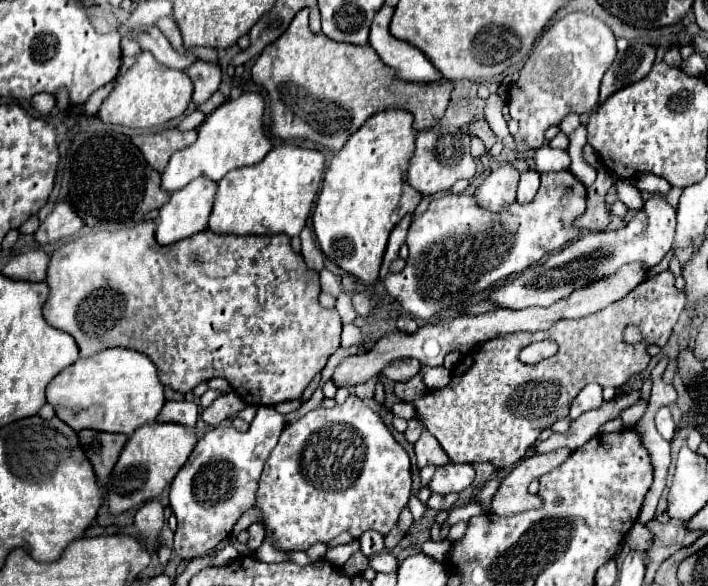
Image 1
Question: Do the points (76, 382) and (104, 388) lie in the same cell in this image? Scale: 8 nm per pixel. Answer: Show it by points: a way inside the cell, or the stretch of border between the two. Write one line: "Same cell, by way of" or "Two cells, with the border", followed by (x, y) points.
Same cell, by way of (88, 388)

